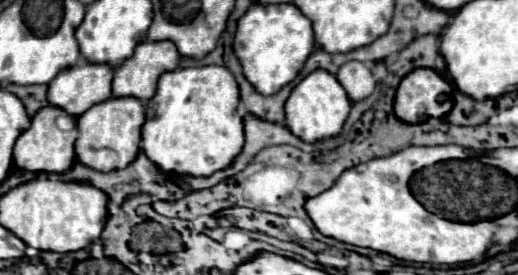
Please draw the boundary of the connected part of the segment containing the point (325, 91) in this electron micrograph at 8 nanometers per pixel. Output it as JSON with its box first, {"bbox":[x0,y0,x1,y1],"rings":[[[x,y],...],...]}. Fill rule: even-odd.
{"bbox":[285,70,351,142],"rings":[[[317,70],[311,72],[307,78],[303,78],[287,98],[285,124],[303,142],[319,142],[333,138],[343,130],[349,110],[351,110],[351,100],[349,96],[345,96],[345,90],[337,82],[337,78],[325,70]]]}

